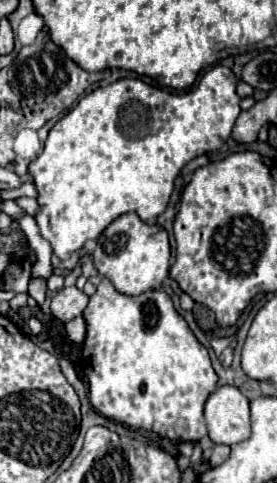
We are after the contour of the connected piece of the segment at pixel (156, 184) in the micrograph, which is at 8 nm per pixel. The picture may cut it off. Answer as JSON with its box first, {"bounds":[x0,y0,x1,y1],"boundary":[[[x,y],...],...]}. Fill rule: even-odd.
{"bounds":[28,64,240,260],"boundary":[[[222,64],[212,66],[196,88],[180,94],[150,86],[138,78],[120,78],[106,88],[92,90],[52,126],[42,154],[28,166],[38,192],[40,212],[34,220],[42,238],[50,242],[52,252],[60,260],[66,260],[78,252],[86,240],[96,240],[100,232],[122,214],[136,212],[144,222],[160,216],[166,210],[182,166],[196,156],[218,150],[230,138],[238,114],[240,96],[236,94],[236,78],[232,70]]]}

